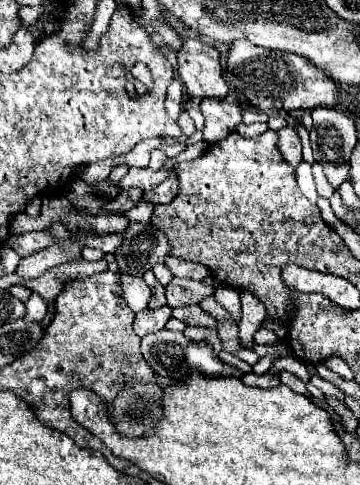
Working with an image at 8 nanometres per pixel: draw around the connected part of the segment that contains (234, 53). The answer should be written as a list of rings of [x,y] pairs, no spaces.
[[[237,40],[229,52],[229,86],[235,92],[245,92],[245,98],[259,110],[313,110],[317,106],[335,108],[339,104],[339,86],[325,70],[319,70],[299,54],[273,52],[259,48],[249,40]]]

